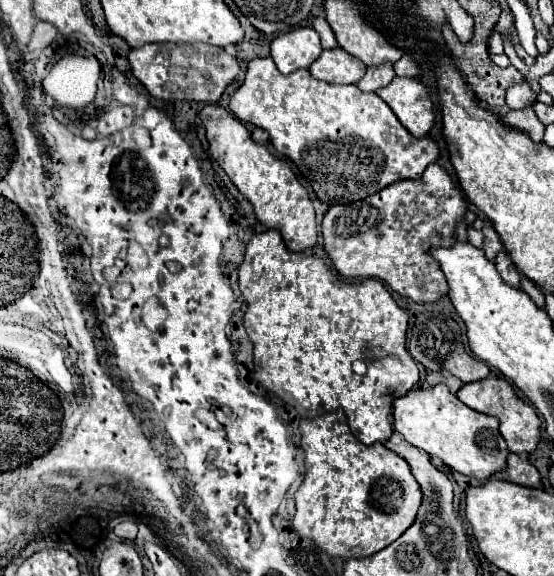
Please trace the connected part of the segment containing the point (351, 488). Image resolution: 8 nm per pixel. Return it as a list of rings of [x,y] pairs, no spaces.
[[[343,410],[317,416],[313,420],[301,420],[299,428],[303,434],[301,448],[305,450],[305,480],[295,492],[295,530],[301,536],[311,538],[329,556],[339,556],[343,560],[371,556],[395,542],[413,524],[421,504],[421,490],[409,470],[409,464],[383,444],[365,446],[359,442],[349,430]]]

